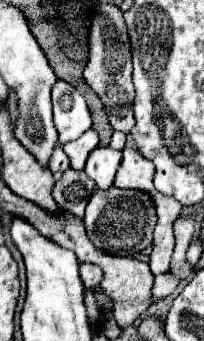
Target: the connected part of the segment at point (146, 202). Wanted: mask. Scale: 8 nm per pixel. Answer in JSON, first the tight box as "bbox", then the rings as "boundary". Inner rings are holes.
{"bbox":[84,186,158,256],"boundary":[[[116,186],[108,190],[96,188],[92,192],[92,198],[88,200],[84,224],[96,248],[112,256],[136,256],[152,246],[152,234],[158,224],[158,214],[152,196],[142,190],[126,190]]]}

